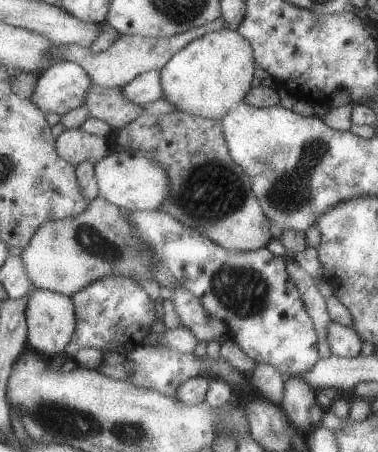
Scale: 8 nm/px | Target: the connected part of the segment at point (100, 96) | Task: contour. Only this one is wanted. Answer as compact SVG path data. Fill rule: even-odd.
M95 83L90 86L84 105L89 109L91 118L102 120L118 130L146 113L142 105L124 96L123 88L103 88Z

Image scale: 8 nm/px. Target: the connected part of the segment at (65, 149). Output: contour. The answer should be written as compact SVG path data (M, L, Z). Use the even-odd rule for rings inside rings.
M81 129L64 130L55 140L55 148L59 156L75 168L86 160L96 164L110 152L107 138L91 135Z

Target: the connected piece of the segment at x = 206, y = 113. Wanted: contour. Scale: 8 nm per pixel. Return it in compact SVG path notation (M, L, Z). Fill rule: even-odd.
M225 27L190 42L185 48L176 52L176 55L160 70L163 98L179 111L206 119L220 120L231 106L236 106L250 93L255 69L251 45L236 30Z

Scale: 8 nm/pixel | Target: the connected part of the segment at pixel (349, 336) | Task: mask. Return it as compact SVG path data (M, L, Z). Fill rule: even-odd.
M333 321L328 324L325 345L332 355L343 358L358 357L362 343L353 327L342 326Z

